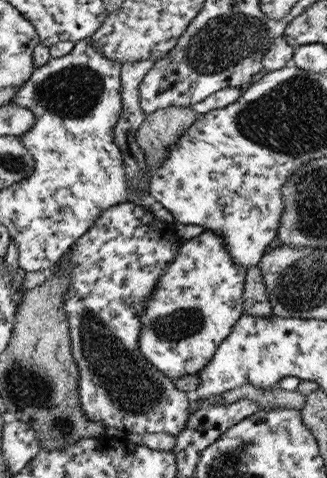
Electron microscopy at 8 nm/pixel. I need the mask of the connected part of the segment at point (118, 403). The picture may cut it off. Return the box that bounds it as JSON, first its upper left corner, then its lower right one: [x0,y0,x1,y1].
[51,201,191,437]

